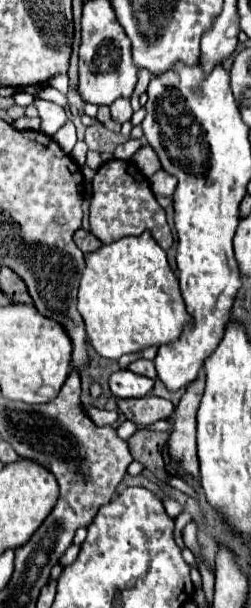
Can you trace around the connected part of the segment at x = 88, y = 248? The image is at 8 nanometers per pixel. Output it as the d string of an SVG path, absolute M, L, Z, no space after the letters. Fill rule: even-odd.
M82 228L76 230L74 242L76 242L76 246L78 246L84 254L90 254L90 252L94 252L94 250L98 250L98 248L102 246L102 242L100 242L94 234L90 234L90 232L82 230Z

